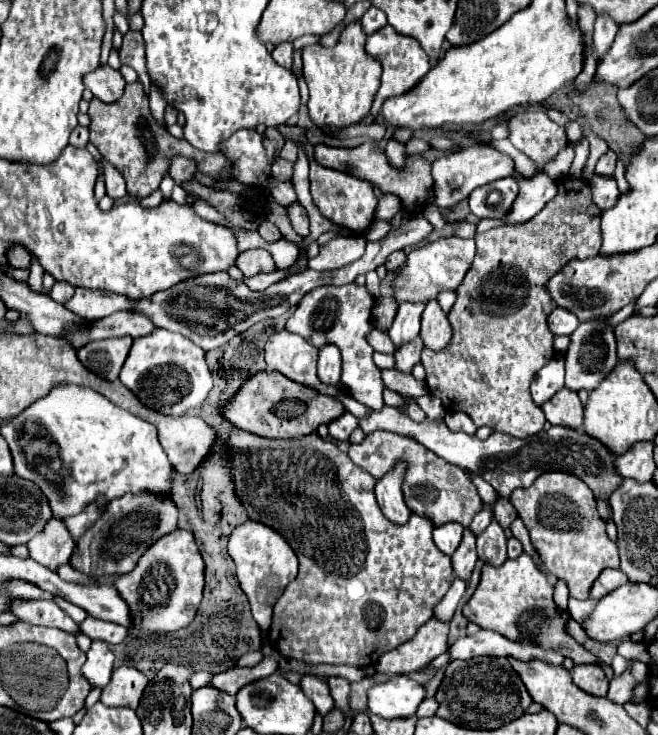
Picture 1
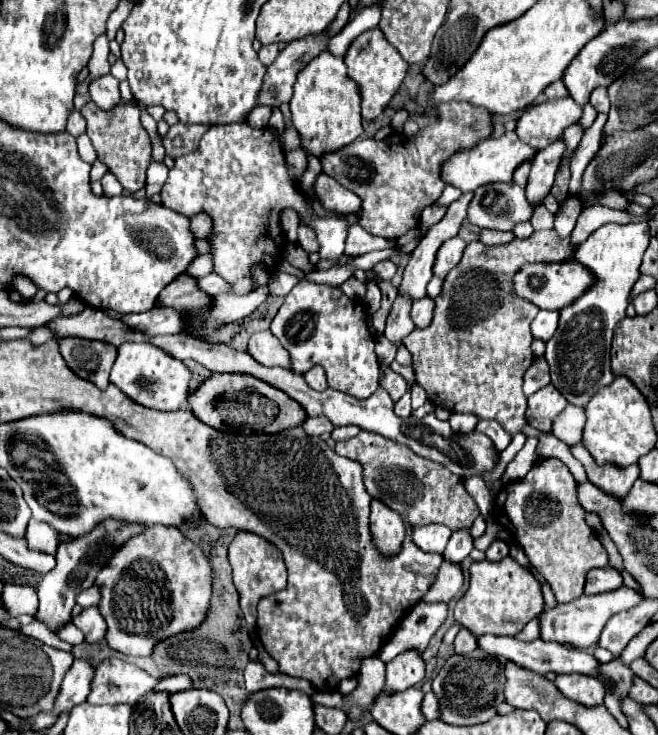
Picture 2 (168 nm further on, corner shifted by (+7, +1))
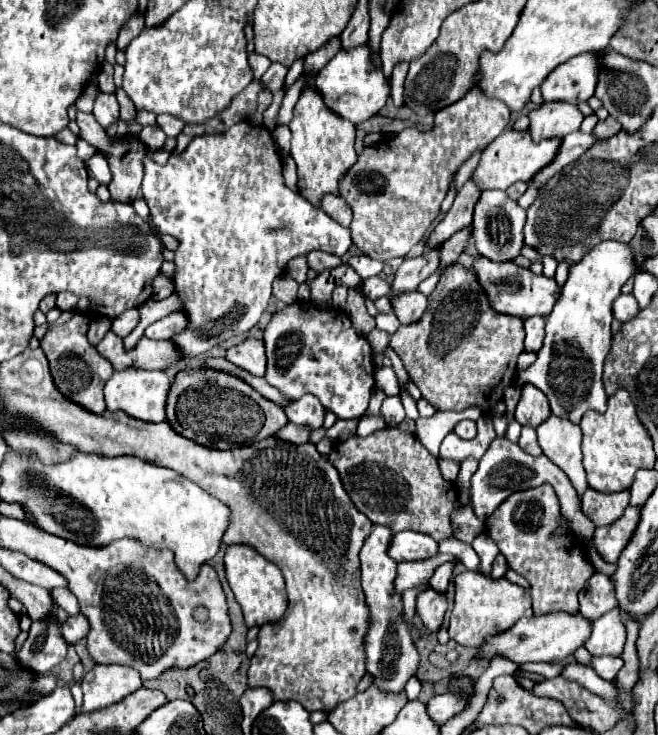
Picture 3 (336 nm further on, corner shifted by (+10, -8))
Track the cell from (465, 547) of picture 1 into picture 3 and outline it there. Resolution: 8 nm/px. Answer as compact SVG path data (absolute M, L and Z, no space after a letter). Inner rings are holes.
M426 588L426 590L418 592L416 612L428 630L438 630L442 626L446 608L448 608L446 592L438 592L434 588Z

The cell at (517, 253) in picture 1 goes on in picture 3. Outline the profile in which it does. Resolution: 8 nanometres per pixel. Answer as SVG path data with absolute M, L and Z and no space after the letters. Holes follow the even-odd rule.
M452 264L440 274L436 290L428 296L424 318L412 326L400 326L392 334L390 348L402 358L422 398L436 410L462 412L478 406L490 414L502 400L502 390L516 378L516 360L524 352L524 320L496 312L474 268Z

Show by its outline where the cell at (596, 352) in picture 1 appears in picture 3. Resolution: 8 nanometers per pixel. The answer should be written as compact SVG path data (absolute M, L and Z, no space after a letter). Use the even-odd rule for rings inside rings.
M616 240L596 244L580 262L570 266L562 296L546 322L544 346L536 362L516 376L518 382L530 382L546 394L554 416L578 424L586 410L606 410L608 396L602 384L602 368L612 342L612 304L634 274L636 260L632 246ZM572 342L576 348L572 348Z

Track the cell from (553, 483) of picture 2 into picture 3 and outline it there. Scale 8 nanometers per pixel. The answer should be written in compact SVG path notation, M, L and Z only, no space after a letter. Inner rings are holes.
M550 484L520 490L508 496L486 520L486 530L500 546L500 552L506 556L508 566L530 582L532 608L536 616L558 610L576 612L578 592L596 572L588 562L580 542L568 530L560 530L560 526L560 502Z

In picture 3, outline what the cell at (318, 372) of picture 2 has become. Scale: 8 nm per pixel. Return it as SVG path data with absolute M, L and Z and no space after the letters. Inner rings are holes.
M304 394L300 400L292 402L292 406L288 406L284 412L292 424L306 424L312 428L320 428L324 420L324 406L314 394Z

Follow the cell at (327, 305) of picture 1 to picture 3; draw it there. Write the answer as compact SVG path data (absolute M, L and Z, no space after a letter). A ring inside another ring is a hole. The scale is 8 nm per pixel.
M294 302L272 316L264 330L264 344L268 356L264 378L286 398L296 400L310 392L344 420L358 418L368 410L374 390L372 346L354 330L344 310Z

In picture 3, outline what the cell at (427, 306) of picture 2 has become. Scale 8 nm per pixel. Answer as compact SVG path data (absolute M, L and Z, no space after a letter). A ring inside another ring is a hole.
M412 292L412 294L402 294L392 298L392 308L400 324L412 324L422 318L428 304L420 292Z

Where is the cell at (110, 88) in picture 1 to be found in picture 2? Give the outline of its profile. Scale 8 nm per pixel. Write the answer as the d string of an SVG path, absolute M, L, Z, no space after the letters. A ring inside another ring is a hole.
M103 75L97 81L93 81L89 85L89 93L91 93L91 99L97 103L97 107L103 111L111 111L121 101L119 81L113 75Z

